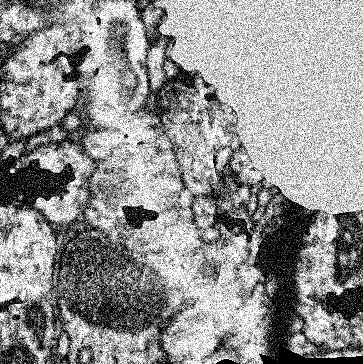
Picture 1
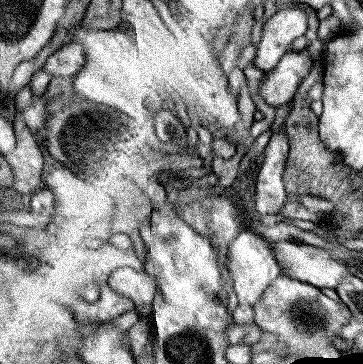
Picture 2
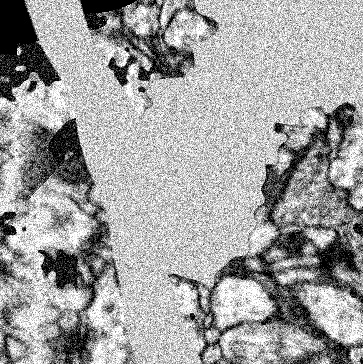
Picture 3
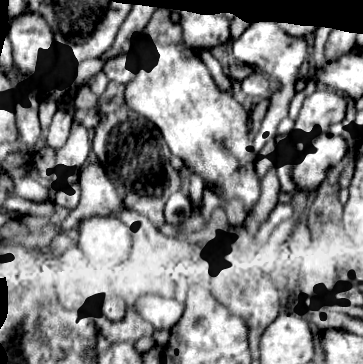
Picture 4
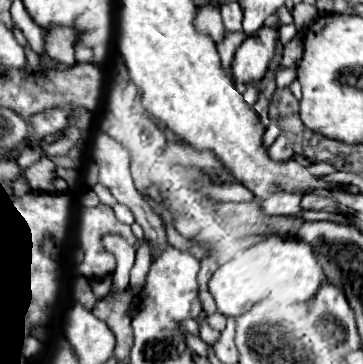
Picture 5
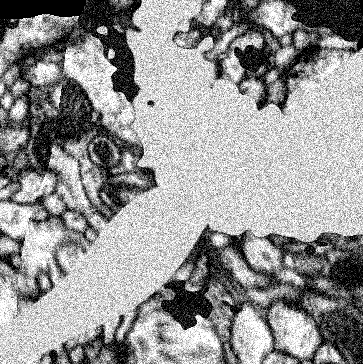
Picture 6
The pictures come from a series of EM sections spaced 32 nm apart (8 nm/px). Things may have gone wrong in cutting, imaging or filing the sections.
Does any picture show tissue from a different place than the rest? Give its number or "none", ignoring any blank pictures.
1

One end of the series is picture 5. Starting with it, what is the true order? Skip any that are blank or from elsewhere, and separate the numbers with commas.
5, 6, 2, 4, 3

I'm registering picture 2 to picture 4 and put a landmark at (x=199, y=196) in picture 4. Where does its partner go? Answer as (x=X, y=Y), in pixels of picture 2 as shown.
(x=184, y=115)

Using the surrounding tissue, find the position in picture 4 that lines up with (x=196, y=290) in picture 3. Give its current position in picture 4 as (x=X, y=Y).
(x=249, y=327)

